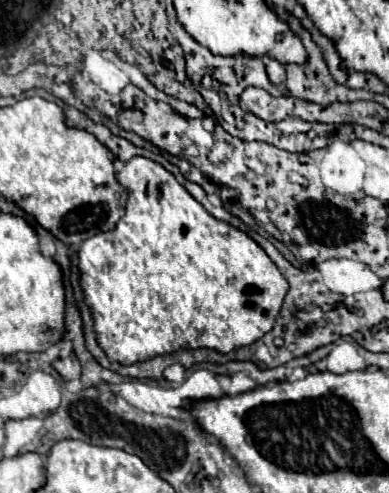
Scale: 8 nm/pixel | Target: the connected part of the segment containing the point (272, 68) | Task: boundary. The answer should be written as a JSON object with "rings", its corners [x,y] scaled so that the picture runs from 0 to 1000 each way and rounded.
{"rings":[[[674,116],[674,124],[679,124],[684,148],[704,172],[720,172],[735,164],[735,144],[730,144],[730,132],[720,124],[710,124],[699,116]]]}

